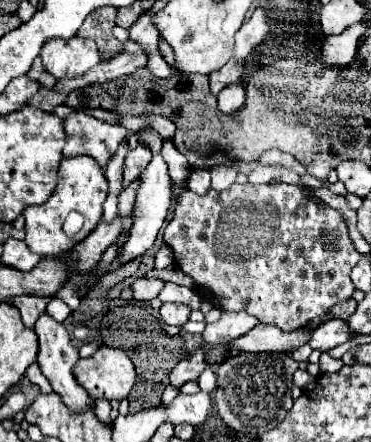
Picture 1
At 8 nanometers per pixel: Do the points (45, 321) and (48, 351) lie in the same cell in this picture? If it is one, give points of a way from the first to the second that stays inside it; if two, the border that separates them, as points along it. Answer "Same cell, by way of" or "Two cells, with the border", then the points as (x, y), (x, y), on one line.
Same cell, by way of (42, 337)

